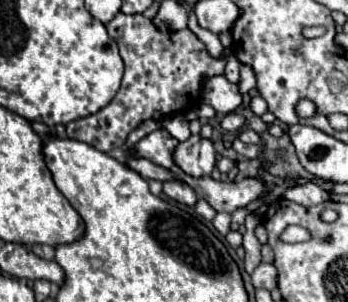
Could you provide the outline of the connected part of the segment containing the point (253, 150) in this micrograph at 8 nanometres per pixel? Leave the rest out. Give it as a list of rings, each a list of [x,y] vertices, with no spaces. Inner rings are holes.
[[[234,139],[232,149],[234,149],[234,151],[238,151],[240,155],[244,155],[246,159],[254,159],[254,157],[258,157],[260,145],[246,145],[246,143],[242,143],[240,139]]]

